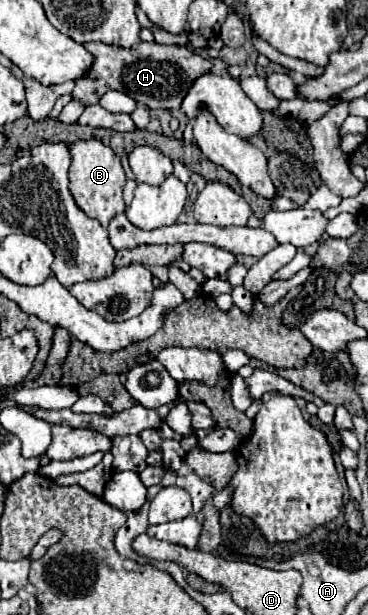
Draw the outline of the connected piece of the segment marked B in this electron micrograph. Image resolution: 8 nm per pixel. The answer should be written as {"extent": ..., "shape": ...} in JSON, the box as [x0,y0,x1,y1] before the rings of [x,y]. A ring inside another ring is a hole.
{"extent":[69,140,125,228],"shape":[[[79,140],[71,144],[71,156],[73,164],[69,170],[69,190],[75,196],[77,206],[91,218],[99,220],[105,228],[109,226],[109,220],[125,210],[125,202],[121,198],[123,186],[125,186],[125,172],[121,166],[119,156],[103,146],[99,140]]]}

